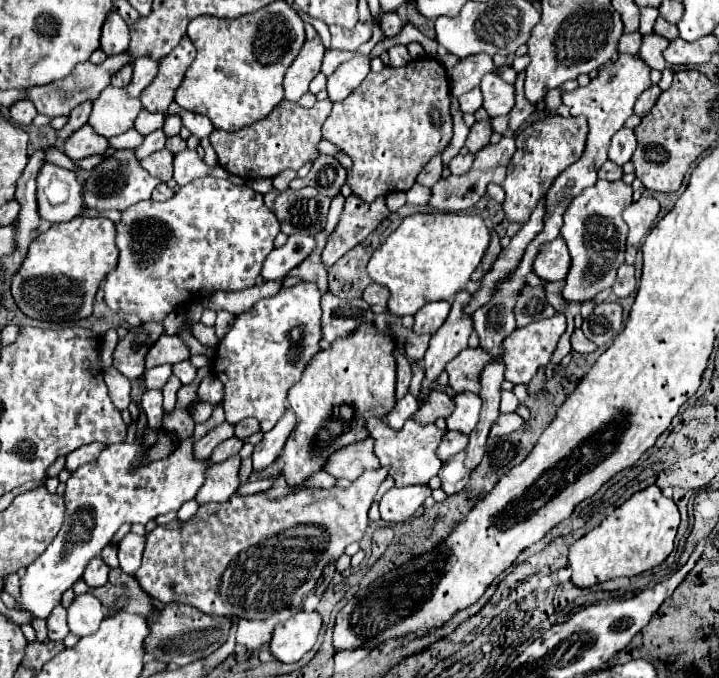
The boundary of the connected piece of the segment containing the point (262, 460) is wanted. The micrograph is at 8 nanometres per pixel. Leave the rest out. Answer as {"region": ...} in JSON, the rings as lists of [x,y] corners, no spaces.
{"region":[[[287,409],[285,415],[279,419],[279,423],[271,431],[267,431],[263,441],[255,447],[253,471],[263,471],[279,457],[281,449],[285,447],[287,435],[293,431],[293,427],[295,427],[295,413],[291,409]]]}

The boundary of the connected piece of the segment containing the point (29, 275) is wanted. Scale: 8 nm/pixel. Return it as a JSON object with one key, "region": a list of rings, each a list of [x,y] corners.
{"region":[[[75,217],[67,223],[55,223],[49,231],[41,233],[31,245],[29,253],[13,277],[11,293],[17,307],[31,319],[47,321],[47,323],[71,323],[91,315],[93,299],[101,285],[101,281],[115,269],[117,263],[117,247],[115,247],[115,223],[107,217]]]}

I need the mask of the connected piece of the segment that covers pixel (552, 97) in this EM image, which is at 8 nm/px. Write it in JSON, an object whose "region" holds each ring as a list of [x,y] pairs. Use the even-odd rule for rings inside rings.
{"region":[[[559,89],[549,91],[549,93],[545,95],[545,105],[547,105],[549,113],[559,113],[559,107],[563,105],[563,103],[561,103],[561,91],[559,91]]]}

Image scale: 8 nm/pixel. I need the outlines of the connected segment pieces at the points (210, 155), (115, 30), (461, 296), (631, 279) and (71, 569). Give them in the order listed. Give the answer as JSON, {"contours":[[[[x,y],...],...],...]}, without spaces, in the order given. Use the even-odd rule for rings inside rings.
{"contours":[[[[203,138],[200,140],[200,146],[203,147],[205,155],[204,155],[204,161],[205,163],[210,167],[213,168],[215,166],[217,166],[218,164],[216,162],[218,162],[218,158],[217,155],[215,153],[215,150],[213,149],[209,138]]],[[[111,11],[101,29],[101,49],[107,55],[119,55],[127,49],[129,39],[129,27],[125,19],[117,11]]],[[[461,289],[451,305],[451,313],[447,321],[437,329],[437,333],[431,337],[429,349],[425,353],[425,381],[421,385],[421,395],[423,399],[429,393],[431,381],[439,377],[439,373],[445,369],[445,365],[467,347],[471,329],[473,329],[473,315],[467,315],[463,307],[467,307],[469,299],[473,293]]],[[[623,263],[619,267],[619,271],[617,271],[617,279],[613,283],[613,293],[617,297],[629,297],[635,291],[635,285],[637,285],[637,281],[635,281],[633,265],[625,265]]],[[[145,427],[143,439],[135,439],[131,443],[107,445],[95,463],[87,463],[87,465],[79,467],[75,473],[71,473],[71,477],[65,485],[65,495],[63,495],[65,497],[65,523],[63,523],[61,531],[57,533],[57,537],[53,539],[53,543],[45,549],[45,553],[39,555],[35,559],[35,563],[31,563],[27,567],[27,577],[21,577],[21,599],[19,599],[21,609],[31,611],[33,617],[37,617],[37,619],[47,619],[51,609],[61,601],[61,595],[67,589],[71,589],[77,579],[81,579],[87,563],[93,557],[97,557],[105,545],[111,543],[111,537],[117,533],[117,529],[123,523],[145,525],[147,521],[151,521],[167,511],[177,511],[185,501],[189,501],[197,495],[201,485],[205,483],[207,469],[213,465],[211,459],[195,457],[195,453],[193,453],[195,439],[191,435],[191,437],[183,439],[181,443],[177,443],[177,447],[169,453],[169,457],[149,461],[147,455],[155,447],[157,437],[159,437],[159,431],[151,431],[149,427]],[[135,461],[139,461],[137,467],[133,465]]]]}

